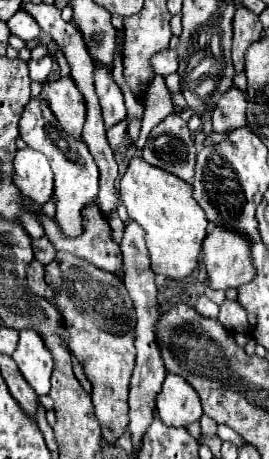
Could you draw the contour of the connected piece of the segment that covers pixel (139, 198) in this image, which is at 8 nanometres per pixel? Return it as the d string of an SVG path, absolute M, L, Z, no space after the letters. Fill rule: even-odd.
M131 158L127 172L119 182L119 194L129 218L145 230L151 270L167 278L189 276L199 264L201 242L209 224L193 198L193 188L181 178L147 164L143 158Z

